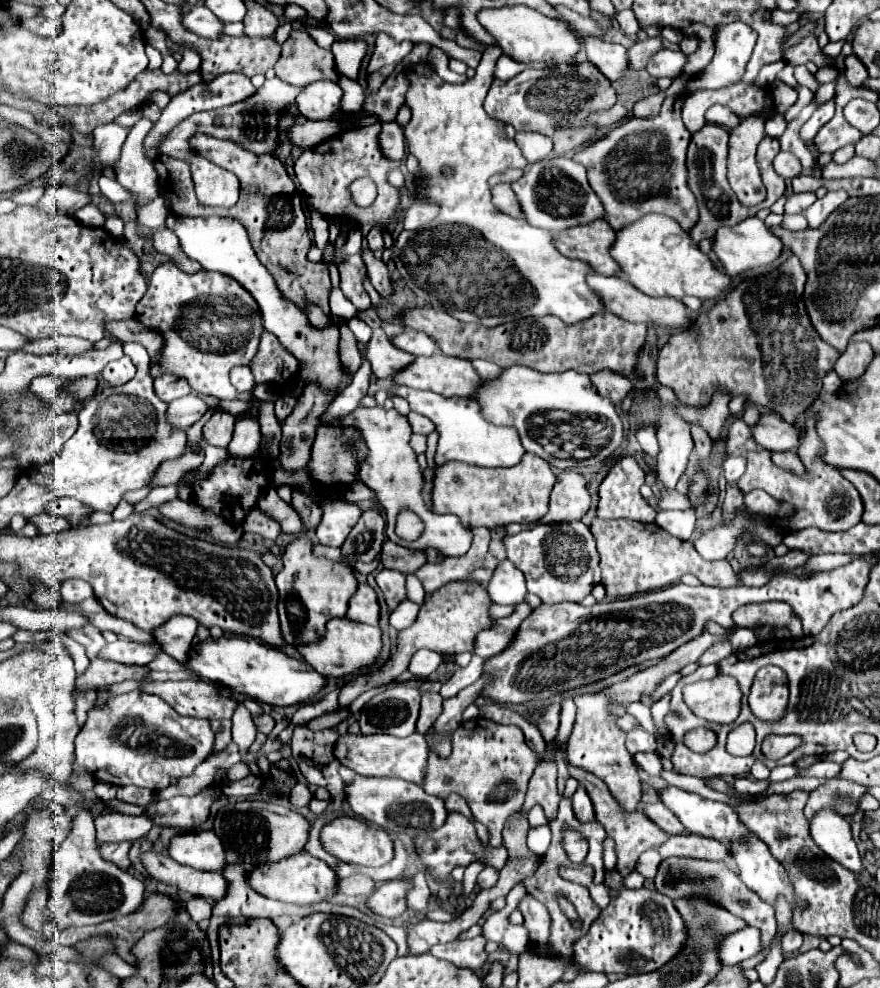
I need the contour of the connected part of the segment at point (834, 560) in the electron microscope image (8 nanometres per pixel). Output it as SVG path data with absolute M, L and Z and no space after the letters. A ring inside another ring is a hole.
M817 555L817 557L811 557L811 559L807 561L807 565L803 565L803 567L809 569L809 571L833 569L833 567L839 567L839 565L849 563L851 559L855 559L855 557L853 557L853 555Z

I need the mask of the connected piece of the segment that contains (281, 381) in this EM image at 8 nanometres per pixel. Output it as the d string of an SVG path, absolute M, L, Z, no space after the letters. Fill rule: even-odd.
M263 331L259 349L251 361L251 369L257 383L287 385L291 379L295 379L299 363L279 345L277 337L269 335L269 331Z

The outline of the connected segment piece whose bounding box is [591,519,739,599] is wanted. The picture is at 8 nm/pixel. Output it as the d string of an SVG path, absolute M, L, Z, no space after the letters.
M593 519L591 533L597 541L601 583L609 599L633 597L639 593L663 589L667 585L675 585L685 573L693 573L701 583L711 587L739 585L739 573L735 573L727 561L703 561L691 543L669 535L661 527L657 529L653 525L641 525L639 521L629 519Z

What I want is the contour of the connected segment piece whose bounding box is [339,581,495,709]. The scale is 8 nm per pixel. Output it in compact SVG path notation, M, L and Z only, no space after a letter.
M451 581L441 589L437 589L435 593L427 593L417 621L409 629L401 631L397 637L397 655L393 655L379 671L369 675L357 675L355 679L347 681L339 693L339 709L349 707L361 693L373 687L385 687L393 683L407 669L411 655L419 649L431 649L441 655L457 655L465 651L473 653L473 641L477 633L489 629L489 625L495 623L495 619L489 613L491 605L493 601L489 601L487 587L473 581Z

